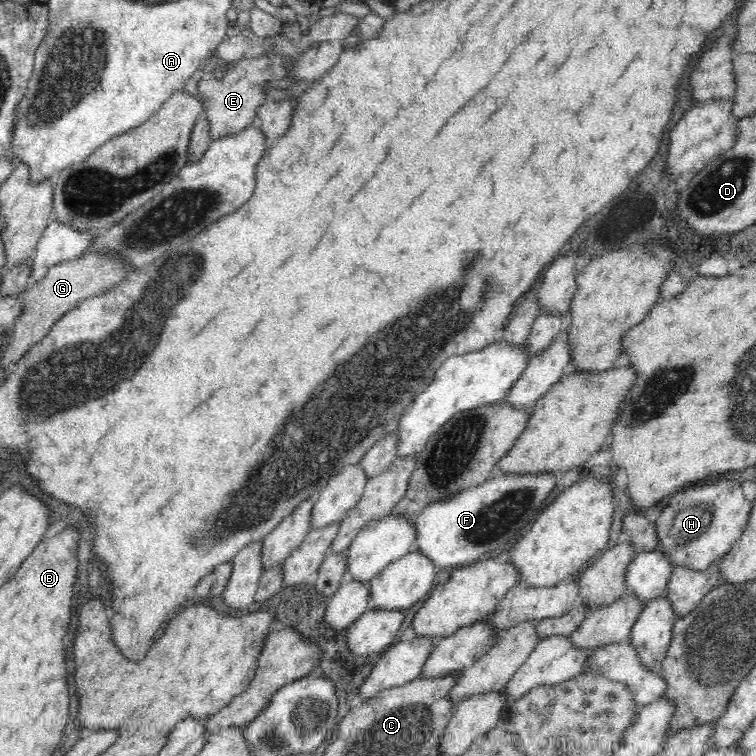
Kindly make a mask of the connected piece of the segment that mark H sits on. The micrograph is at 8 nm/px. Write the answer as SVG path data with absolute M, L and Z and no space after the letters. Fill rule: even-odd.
M719 480L715 484L697 485L688 487L685 491L673 493L668 506L658 514L654 520L653 527L657 536L658 551L669 562L672 567L683 566L688 570L706 570L712 562L719 562L730 552L734 543L739 540L747 525L751 502L746 499L741 491L741 485L732 480Z

